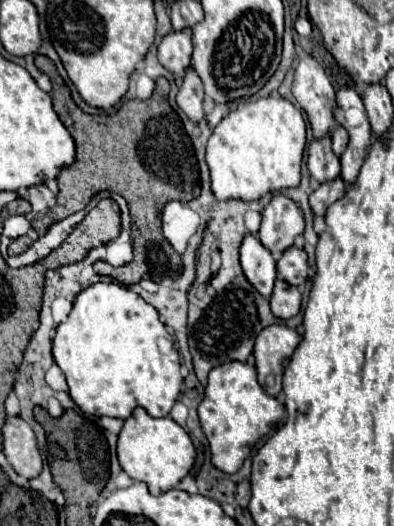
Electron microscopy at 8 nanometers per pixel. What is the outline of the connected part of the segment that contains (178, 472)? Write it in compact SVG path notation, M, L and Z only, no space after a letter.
M137 407L119 433L117 457L123 471L135 479L149 485L151 495L161 495L177 487L177 483L189 475L195 463L195 447L187 431L177 425L171 417L153 419L143 407Z

